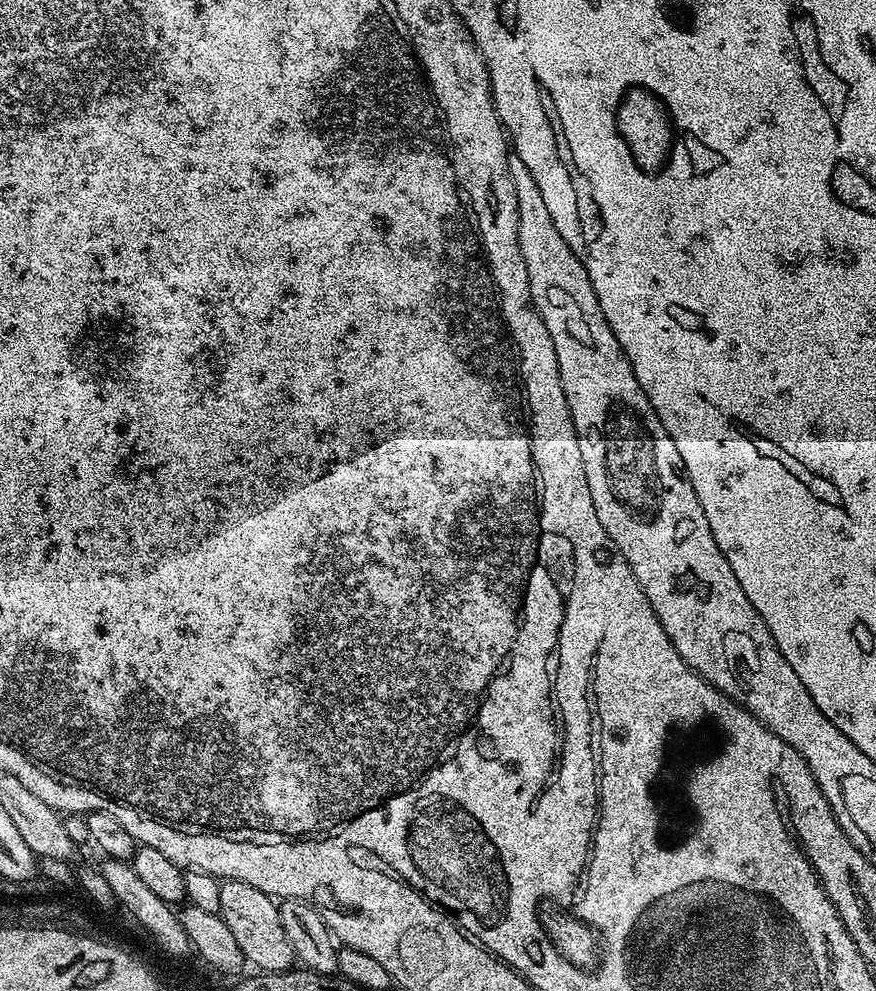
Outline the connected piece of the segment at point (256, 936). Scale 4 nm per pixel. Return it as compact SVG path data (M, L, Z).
M224 880L220 886L218 902L220 917L230 926L235 941L241 946L245 961L256 967L253 969L260 972L285 972L293 967L292 947L286 938L286 930L282 930L280 910L273 897L246 882Z

